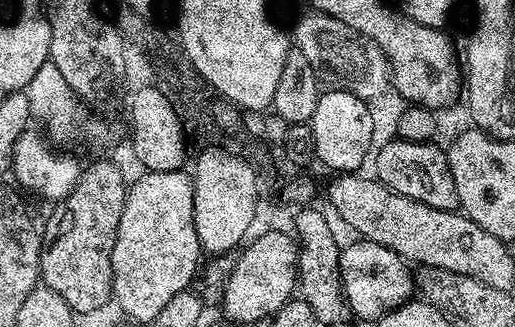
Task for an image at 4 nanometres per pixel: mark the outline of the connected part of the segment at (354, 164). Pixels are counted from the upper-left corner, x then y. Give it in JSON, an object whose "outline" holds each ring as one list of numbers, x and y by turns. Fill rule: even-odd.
{"outline":[[324,90,317,101,317,109,311,118,311,132,315,142,315,158,331,170,331,173,355,173,372,154,371,142,375,139,375,119,371,116,372,104,348,91]]}

